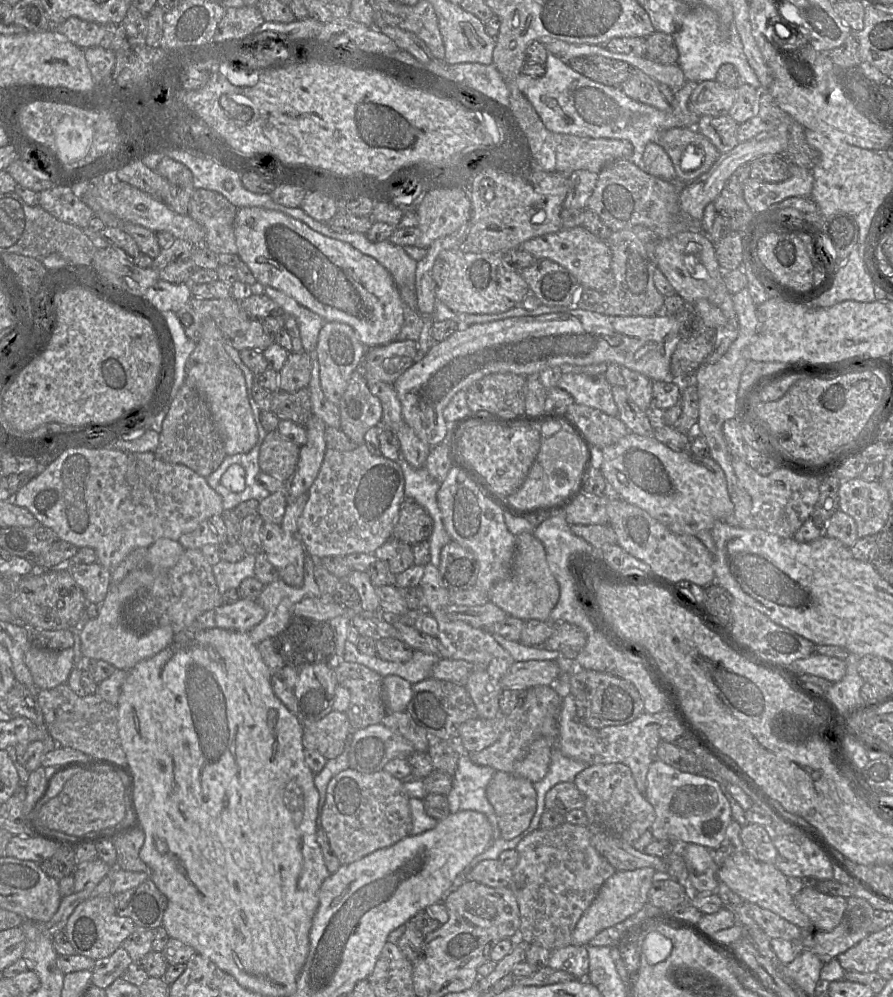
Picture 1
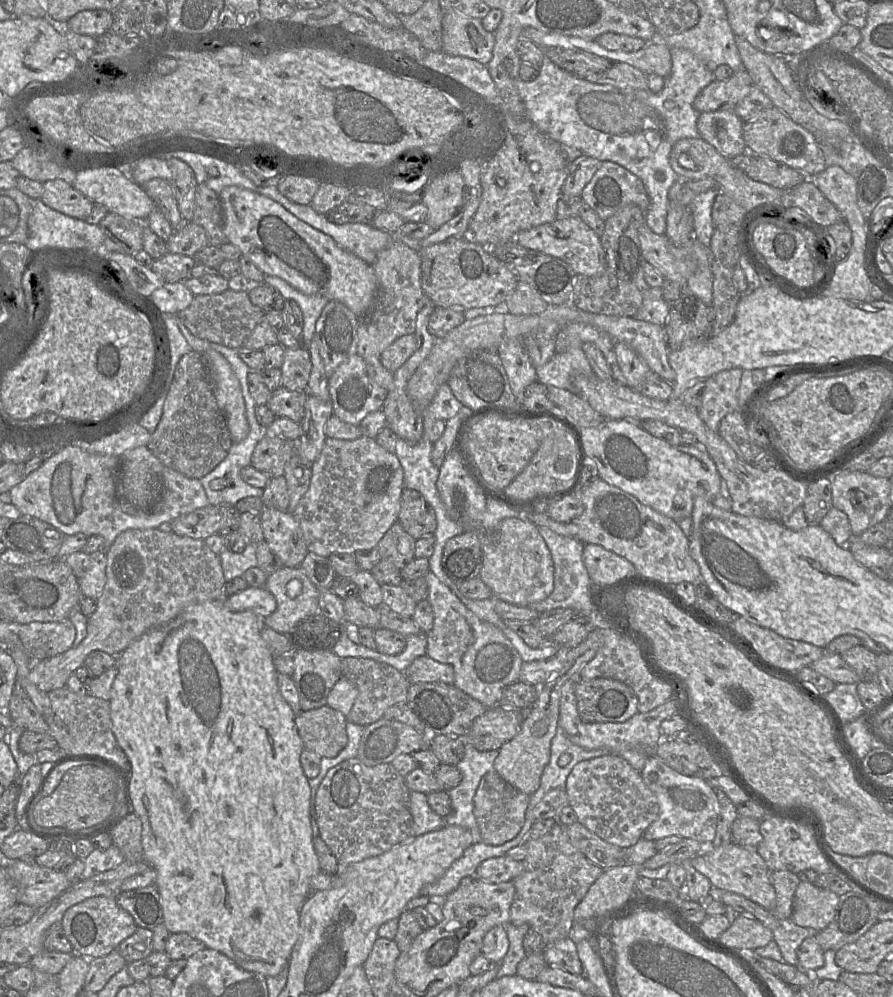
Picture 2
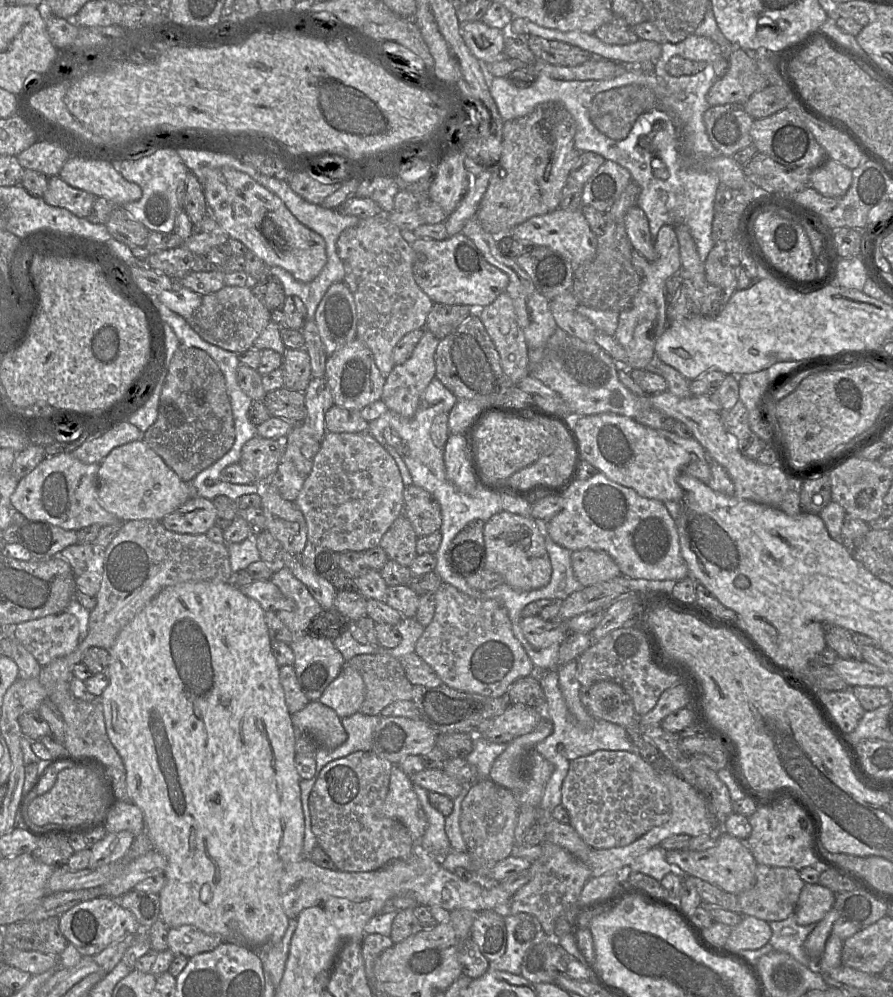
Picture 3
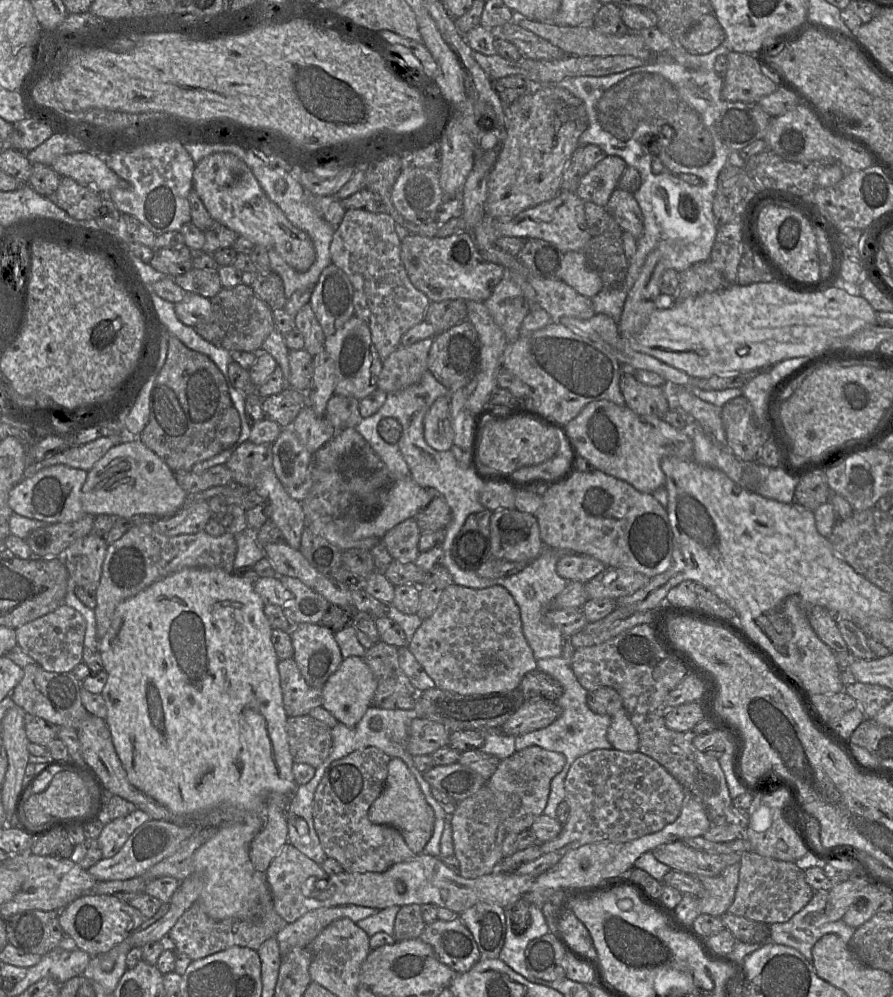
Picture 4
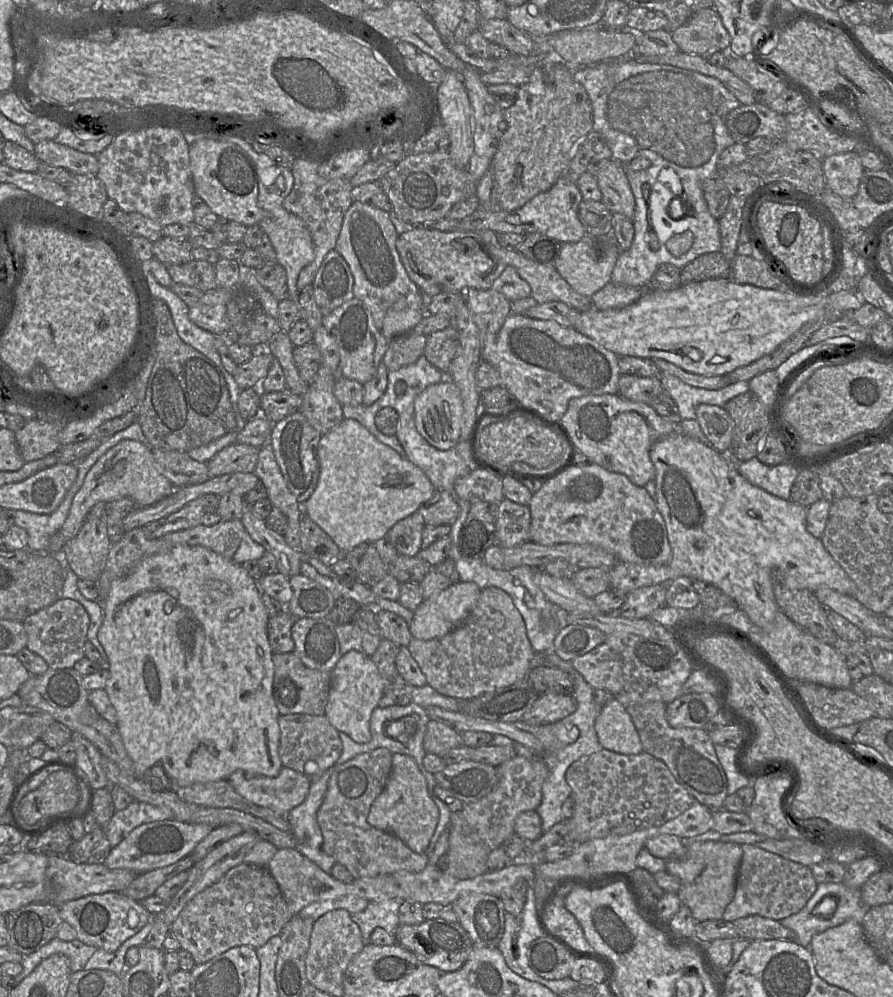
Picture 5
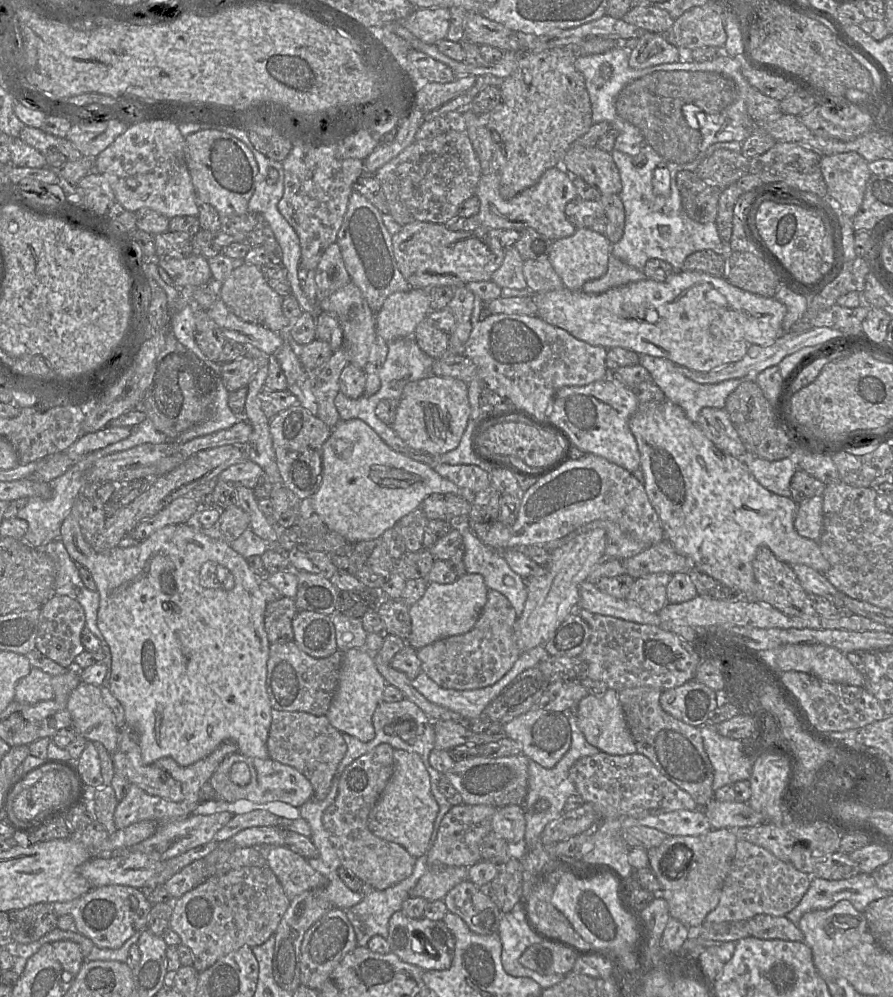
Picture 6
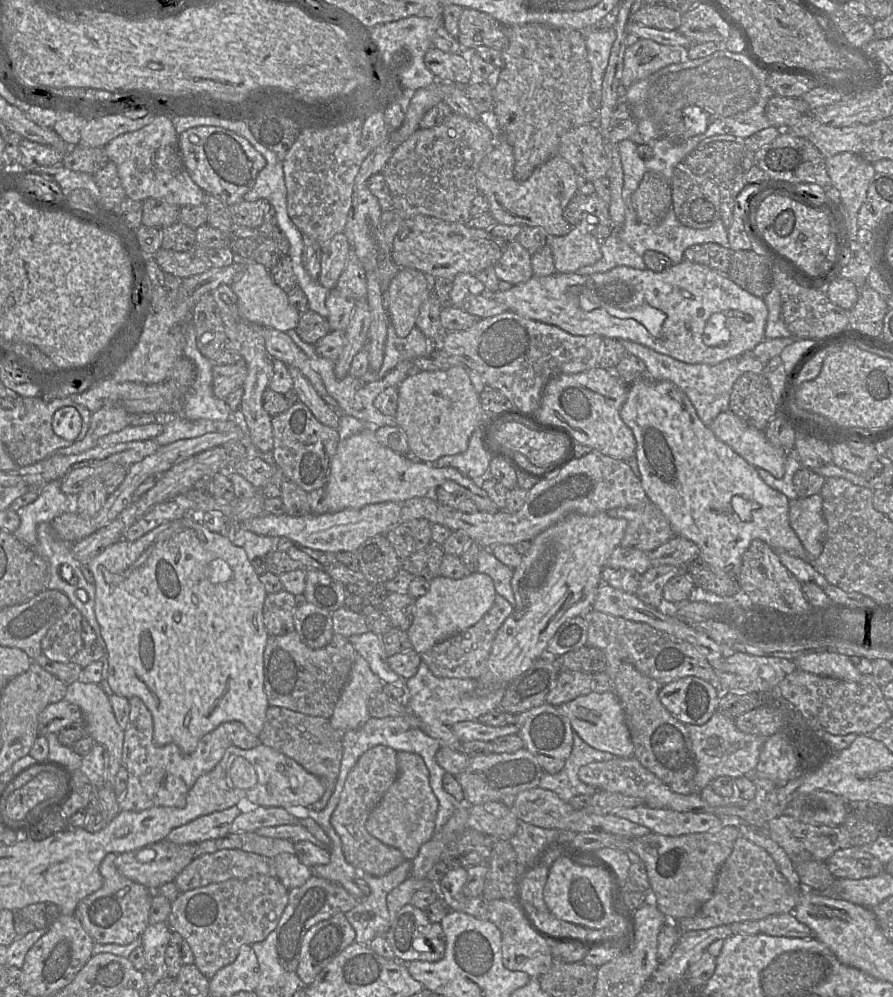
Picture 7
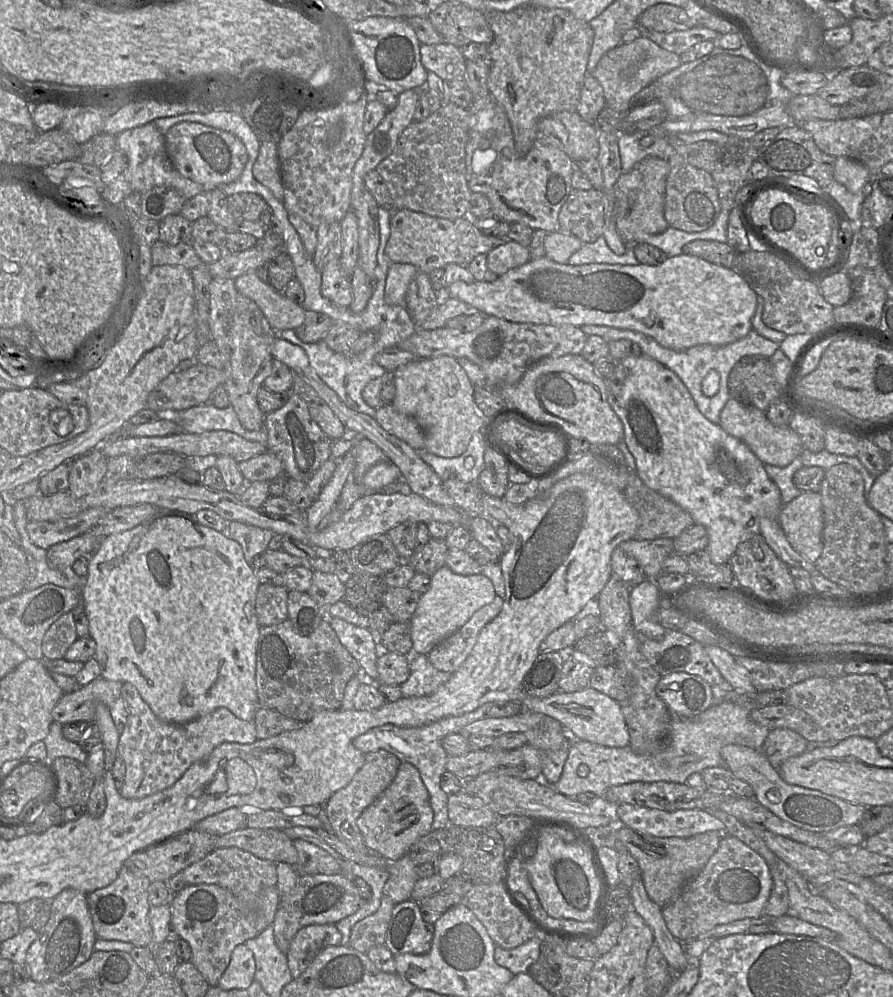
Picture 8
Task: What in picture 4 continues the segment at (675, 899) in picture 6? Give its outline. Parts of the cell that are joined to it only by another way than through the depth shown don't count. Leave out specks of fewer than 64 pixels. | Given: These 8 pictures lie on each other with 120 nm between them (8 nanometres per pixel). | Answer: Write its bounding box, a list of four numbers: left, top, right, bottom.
[696,863,740,917]

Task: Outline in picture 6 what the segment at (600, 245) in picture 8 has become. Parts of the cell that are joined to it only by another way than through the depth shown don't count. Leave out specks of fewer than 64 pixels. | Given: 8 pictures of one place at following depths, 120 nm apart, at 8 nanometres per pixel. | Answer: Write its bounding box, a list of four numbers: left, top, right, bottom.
[582,252,648,294]

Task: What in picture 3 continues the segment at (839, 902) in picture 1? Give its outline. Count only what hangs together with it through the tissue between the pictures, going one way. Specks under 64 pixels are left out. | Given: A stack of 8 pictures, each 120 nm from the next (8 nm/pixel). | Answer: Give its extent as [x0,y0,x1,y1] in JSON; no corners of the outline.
[795,883,835,926]

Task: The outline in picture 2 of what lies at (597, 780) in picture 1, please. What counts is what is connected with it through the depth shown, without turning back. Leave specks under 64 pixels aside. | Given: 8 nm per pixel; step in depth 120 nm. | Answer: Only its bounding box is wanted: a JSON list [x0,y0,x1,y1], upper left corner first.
[565,754,659,848]

